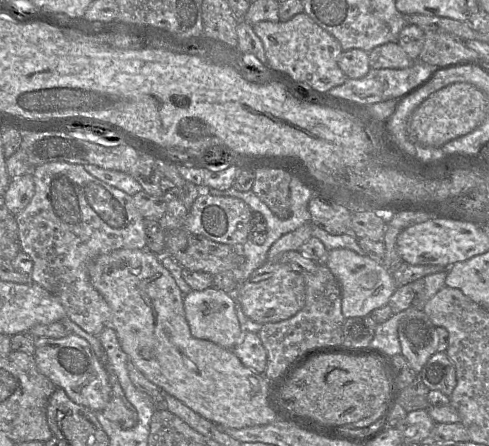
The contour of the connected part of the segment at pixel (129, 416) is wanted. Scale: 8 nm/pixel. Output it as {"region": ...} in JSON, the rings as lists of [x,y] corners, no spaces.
{"region":[[[106,366],[108,381],[111,387],[110,399],[104,408],[103,415],[110,421],[117,423],[122,429],[134,427],[138,420],[137,411],[128,401],[120,385],[118,377]]]}

